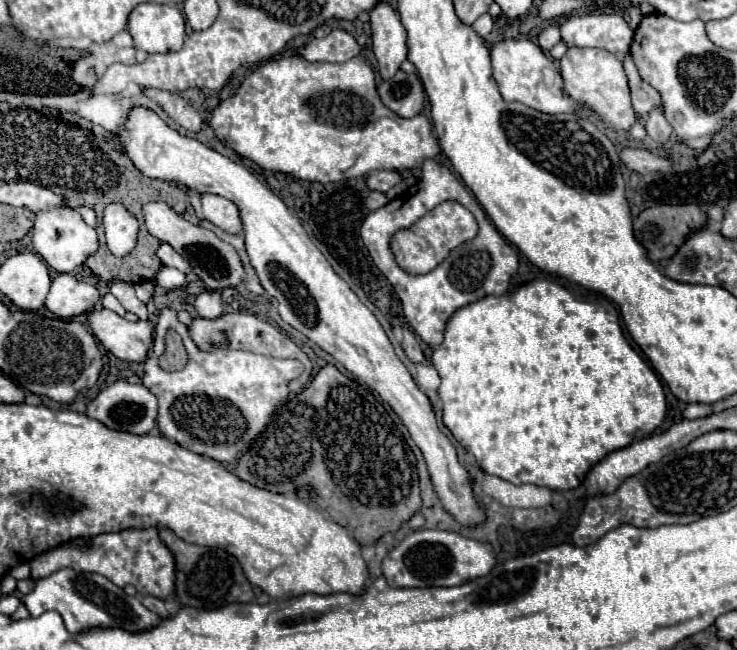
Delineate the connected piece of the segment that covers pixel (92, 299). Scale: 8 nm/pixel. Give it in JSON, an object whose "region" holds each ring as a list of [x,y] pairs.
{"region":[[[59,274],[47,294],[45,306],[61,320],[71,320],[95,308],[99,292],[93,284],[81,282],[71,274]]]}

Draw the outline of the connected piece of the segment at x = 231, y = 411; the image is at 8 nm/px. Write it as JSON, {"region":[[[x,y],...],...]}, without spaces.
{"region":[[[163,308],[159,314],[159,322],[155,328],[155,342],[153,350],[149,352],[145,360],[145,374],[141,378],[143,386],[149,388],[157,402],[159,402],[159,416],[157,426],[159,430],[181,444],[183,448],[197,452],[201,456],[219,460],[219,462],[231,462],[235,456],[249,446],[249,442],[265,430],[265,426],[271,420],[271,414],[279,404],[283,404],[289,396],[289,380],[297,378],[301,374],[301,362],[297,360],[277,360],[277,358],[265,358],[261,354],[243,352],[243,350],[201,350],[189,336],[189,330],[181,330],[179,334],[185,340],[185,348],[189,352],[189,362],[179,372],[165,372],[159,368],[159,356],[165,352],[165,334],[171,326],[181,324],[177,320],[177,310]]]}

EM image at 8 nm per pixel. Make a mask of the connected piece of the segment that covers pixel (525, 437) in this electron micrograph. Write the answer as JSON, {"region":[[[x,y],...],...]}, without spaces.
{"region":[[[533,280],[515,292],[507,292],[503,296],[481,298],[481,300],[457,310],[457,314],[453,314],[453,318],[449,318],[447,330],[445,330],[445,340],[433,352],[431,362],[441,376],[439,396],[443,400],[443,424],[451,430],[455,440],[477,458],[477,462],[481,464],[481,468],[487,474],[499,476],[511,484],[535,484],[535,486],[545,486],[549,490],[579,488],[587,470],[593,464],[597,464],[609,452],[625,448],[631,442],[649,436],[655,428],[661,426],[665,412],[667,412],[663,386],[661,386],[657,374],[651,370],[651,366],[625,340],[615,306],[607,298],[599,298],[599,302],[579,300],[561,284],[555,284],[549,280]]]}

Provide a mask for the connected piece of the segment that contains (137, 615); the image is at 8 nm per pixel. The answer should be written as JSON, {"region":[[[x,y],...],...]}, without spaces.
{"region":[[[61,568],[47,578],[35,580],[35,588],[23,598],[23,604],[27,606],[31,616],[41,616],[47,610],[57,610],[63,616],[69,632],[81,632],[93,626],[117,626],[129,632],[139,632],[159,622],[159,616],[149,612],[137,596],[127,596],[119,586],[115,586],[101,574],[77,572],[73,568]]]}

